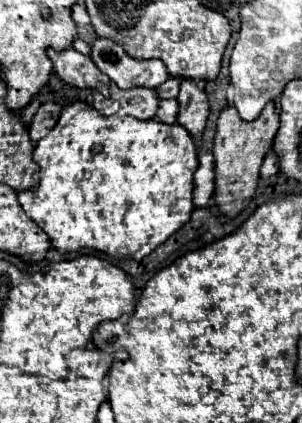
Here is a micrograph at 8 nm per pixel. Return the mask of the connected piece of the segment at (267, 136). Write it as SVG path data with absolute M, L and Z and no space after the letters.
M268 102L264 106L260 118L252 122L244 122L234 106L226 106L218 114L216 122L216 136L214 136L214 162L216 162L216 188L214 188L214 200L216 204L228 204L234 200L250 200L254 196L256 184L258 184L258 168L262 164L264 154L272 148L274 134L278 130L278 114L274 102Z

